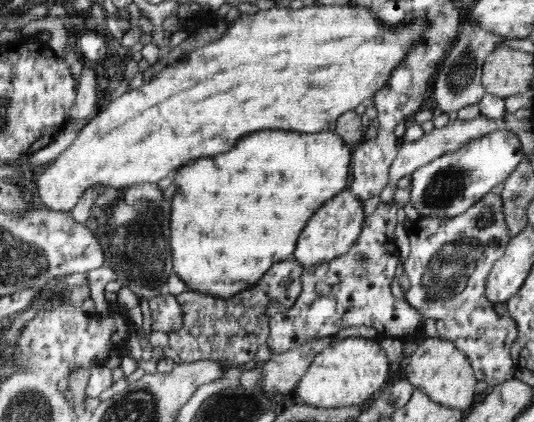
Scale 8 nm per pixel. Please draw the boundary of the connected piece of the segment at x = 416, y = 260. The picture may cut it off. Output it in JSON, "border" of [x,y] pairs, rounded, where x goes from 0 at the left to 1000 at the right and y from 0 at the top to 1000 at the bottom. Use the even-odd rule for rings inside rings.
{"border":[[[916,455],[867,507],[845,517],[787,514],[762,545],[768,569],[768,597],[757,630],[757,645],[768,661],[766,687],[758,692],[762,718],[781,732],[792,754],[811,751],[818,761],[818,796],[848,808],[875,844],[893,903],[927,915],[959,900],[968,874],[957,846],[957,825],[970,796],[968,763],[953,742],[942,749],[931,744],[925,720],[908,699],[912,654],[923,626],[946,602],[957,564],[946,528],[938,462]]]}

